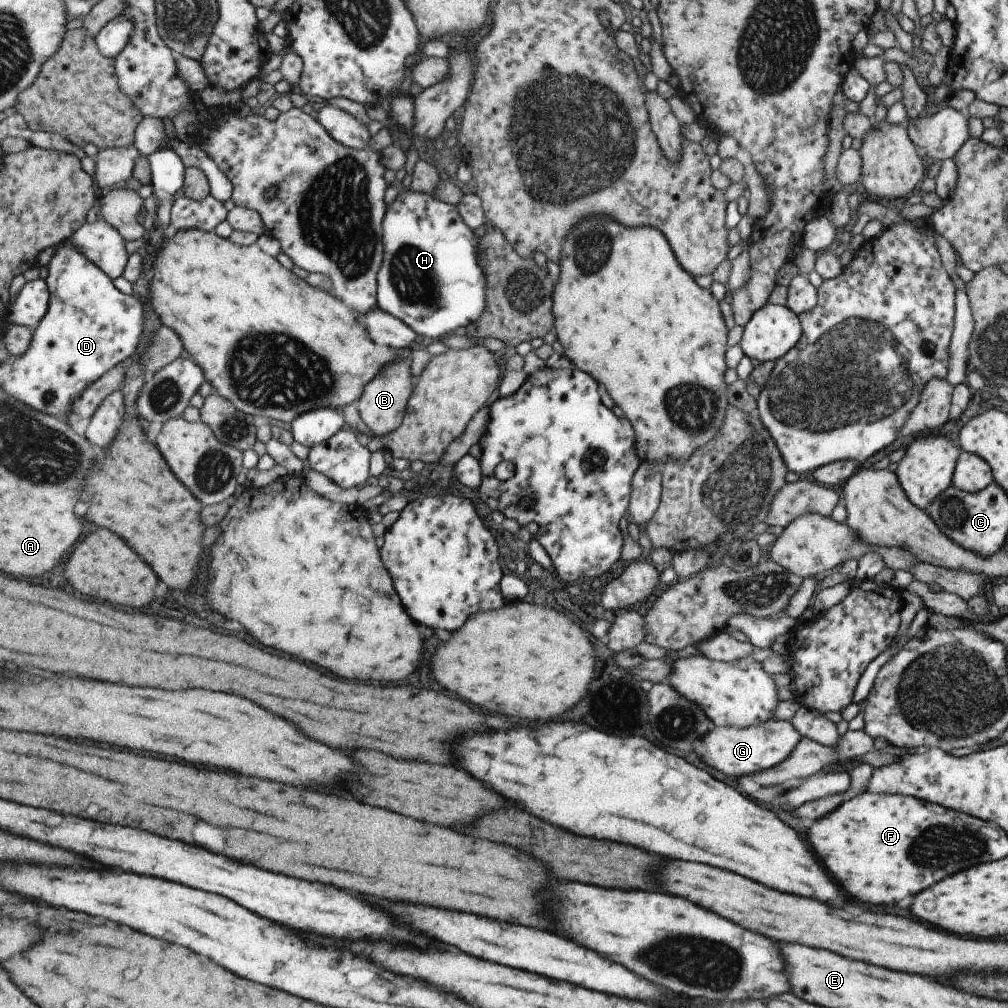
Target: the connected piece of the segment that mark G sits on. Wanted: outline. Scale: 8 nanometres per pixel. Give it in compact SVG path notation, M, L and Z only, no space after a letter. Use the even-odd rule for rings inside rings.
M763 721L746 727L732 726L711 727L698 742L701 753L697 754L707 766L721 770L725 776L749 776L751 773L764 771L781 762L797 744L800 734L789 721Z

